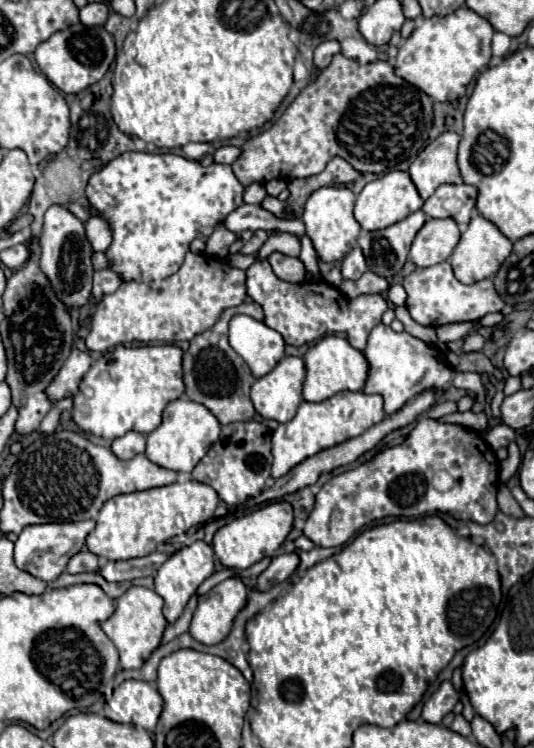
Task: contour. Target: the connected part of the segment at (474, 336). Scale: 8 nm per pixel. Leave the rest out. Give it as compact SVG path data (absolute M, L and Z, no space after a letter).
M470 333L466 339L464 339L464 353L472 353L472 351L480 351L484 347L486 339L480 335L480 333Z

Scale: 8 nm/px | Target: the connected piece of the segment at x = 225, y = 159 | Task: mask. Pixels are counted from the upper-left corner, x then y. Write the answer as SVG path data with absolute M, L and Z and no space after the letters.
M226 145L226 147L220 147L216 153L214 153L214 161L216 163L234 163L238 157L240 157L240 147L234 147L234 145Z

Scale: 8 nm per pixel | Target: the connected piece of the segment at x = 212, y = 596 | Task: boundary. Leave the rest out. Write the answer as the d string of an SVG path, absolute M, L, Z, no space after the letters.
M226 579L218 583L212 591L200 597L196 613L192 617L190 635L204 643L220 643L232 629L234 617L246 607L248 589L240 579Z

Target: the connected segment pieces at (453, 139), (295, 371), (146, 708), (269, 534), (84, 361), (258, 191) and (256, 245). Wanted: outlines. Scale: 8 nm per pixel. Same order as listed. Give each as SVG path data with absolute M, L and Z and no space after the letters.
M446 131L428 143L410 165L410 177L422 199L428 199L444 183L462 183L456 163L458 143L460 135Z
M284 357L270 373L252 385L252 403L264 419L286 423L302 403L306 367L300 357Z
M128 679L114 689L112 698L106 704L105 716L108 719L152 731L158 723L164 701L150 683Z
M278 501L278 503L268 503L256 511L250 511L242 517L232 519L230 523L222 525L216 533L214 533L214 541L212 541L212 549L218 555L220 563L230 567L230 569L248 569L254 563L258 563L264 557L272 557L278 547L284 543L284 539L288 537L290 529L294 523L294 515L292 515L292 505L286 501Z
M74 347L72 353L70 353L70 357L66 359L64 367L56 375L54 383L48 387L48 397L52 399L52 403L56 403L58 399L62 399L66 395L74 395L80 379L90 369L90 365L92 365L90 355Z
M252 183L252 185L246 189L246 193L244 193L244 201L246 201L246 203L252 203L252 205L260 205L262 199L264 199L264 195L266 195L264 187L262 187L260 183Z
M258 231L258 235L252 235L252 239L244 243L244 247L242 247L240 253L242 255L254 255L254 253L258 253L258 249L264 245L266 239L268 239L268 233L266 231Z

